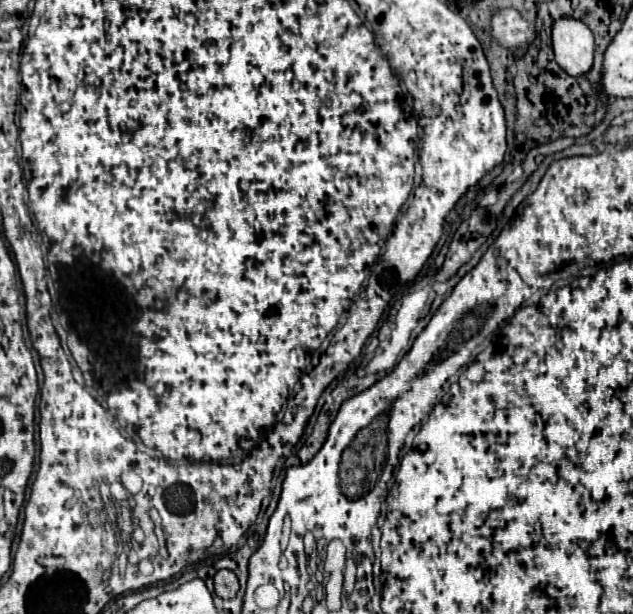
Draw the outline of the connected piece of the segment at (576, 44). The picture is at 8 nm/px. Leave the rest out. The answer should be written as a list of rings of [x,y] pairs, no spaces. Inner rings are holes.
[[[560,19],[552,29],[556,63],[572,77],[586,75],[594,63],[594,35],[578,19]]]

